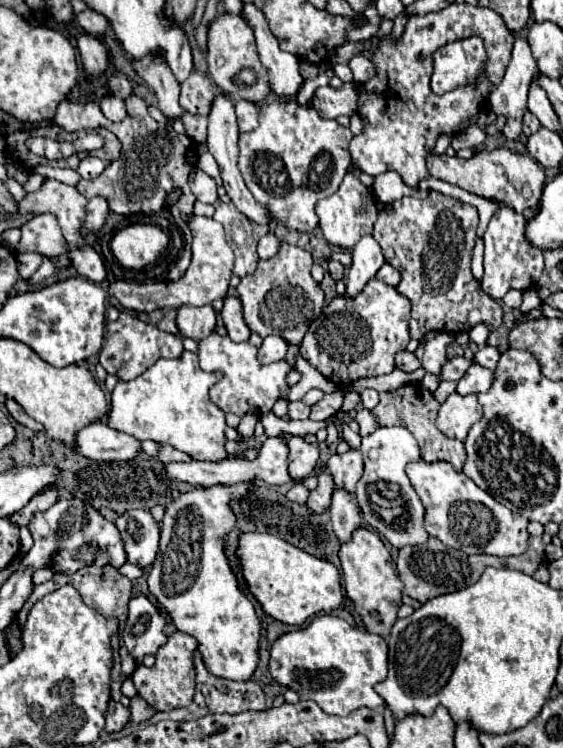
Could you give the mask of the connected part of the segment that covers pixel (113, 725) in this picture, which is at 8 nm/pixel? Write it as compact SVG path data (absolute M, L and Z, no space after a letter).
M111 702L109 710L107 710L107 724L105 724L105 732L119 732L131 718L129 708L125 708L121 702Z

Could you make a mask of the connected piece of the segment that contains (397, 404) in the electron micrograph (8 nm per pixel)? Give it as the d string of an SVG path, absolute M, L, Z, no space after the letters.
M405 384L403 388L399 390L393 390L393 392L383 392L381 394L381 402L371 410L379 424L381 426L403 426L407 428L415 440L419 442L419 448L421 448L421 458L425 462L437 462L437 460L445 460L449 462L455 470L461 470L463 468L463 462L465 462L465 446L461 440L453 440L453 438L447 438L437 426L435 426L435 416L437 416L437 410L439 410L439 402L435 400L435 396L423 388L421 384Z

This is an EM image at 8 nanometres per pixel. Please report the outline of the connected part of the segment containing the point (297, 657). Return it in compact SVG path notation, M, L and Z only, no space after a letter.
M331 614L315 618L305 628L283 634L271 648L269 670L279 684L293 688L301 700L315 700L327 714L333 716L349 716L353 710L363 706L385 706L385 700L375 692L373 686L387 678L387 642L379 634L357 630L349 622Z

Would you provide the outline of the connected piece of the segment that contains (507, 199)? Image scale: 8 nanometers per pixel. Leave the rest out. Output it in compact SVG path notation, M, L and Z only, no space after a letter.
M495 148L495 150L485 150L477 152L473 158L463 160L463 158L449 158L447 154L443 156L431 156L427 158L427 170L431 176L451 182L471 194L477 194L487 200L495 200L501 206L509 206L511 210L519 212L525 216L525 220L531 220L539 212L541 204L541 192L545 188L545 172L543 168L525 154L513 152L509 148Z

